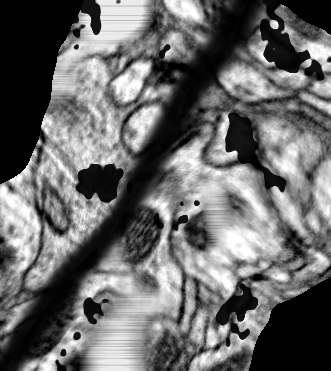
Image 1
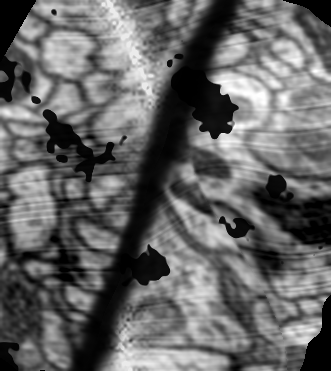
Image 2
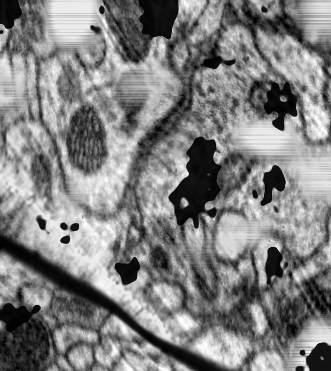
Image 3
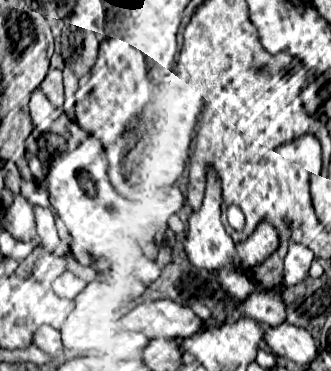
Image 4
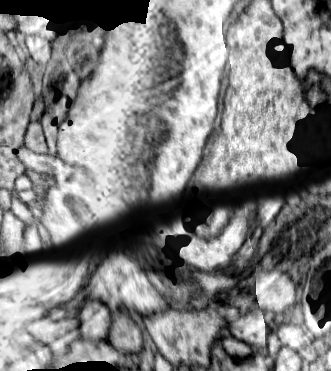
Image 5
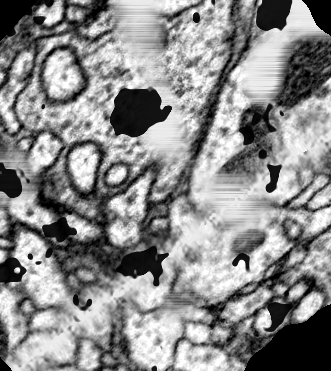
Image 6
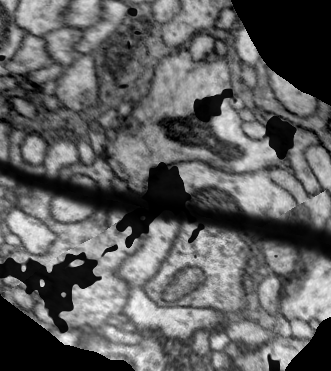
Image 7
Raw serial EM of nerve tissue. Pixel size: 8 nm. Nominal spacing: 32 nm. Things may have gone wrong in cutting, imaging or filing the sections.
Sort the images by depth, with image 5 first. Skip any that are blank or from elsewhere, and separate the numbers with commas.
5, 4, 6, 1, 3, 2, 7

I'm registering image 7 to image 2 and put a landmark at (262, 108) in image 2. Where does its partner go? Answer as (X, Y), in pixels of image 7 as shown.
(320, 219)

